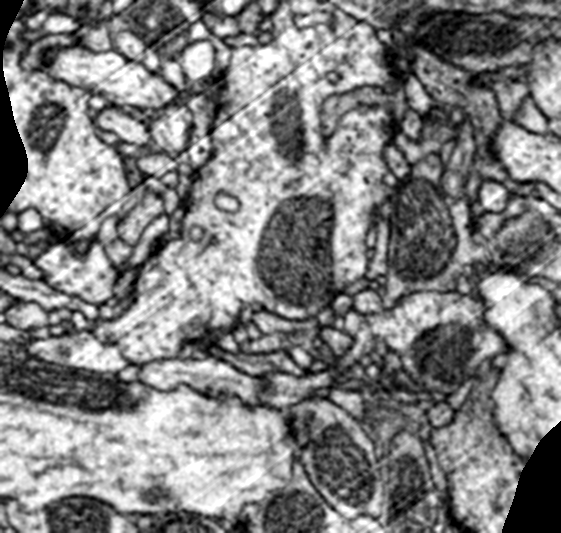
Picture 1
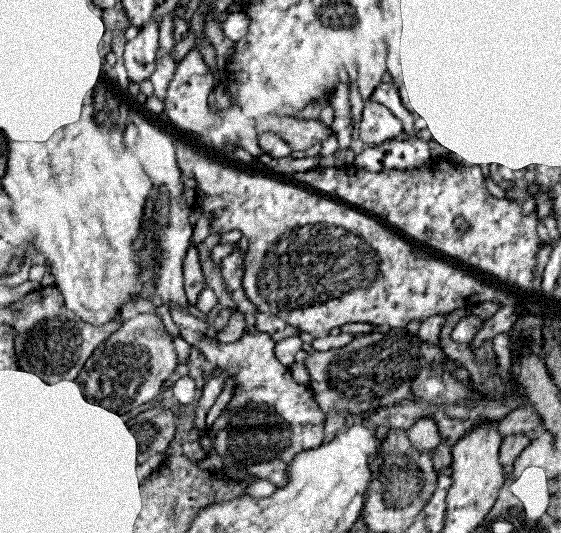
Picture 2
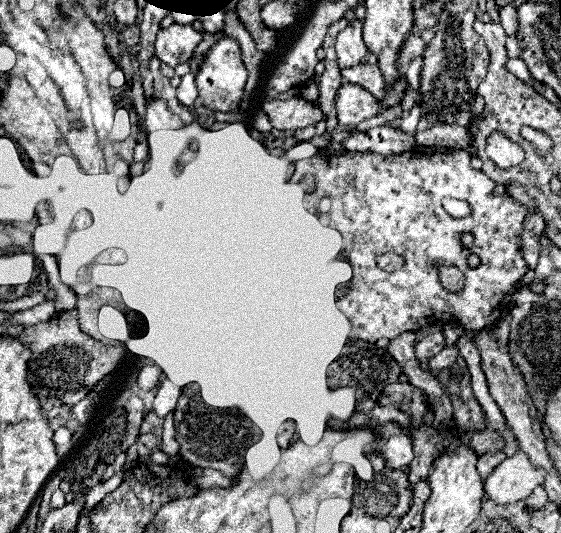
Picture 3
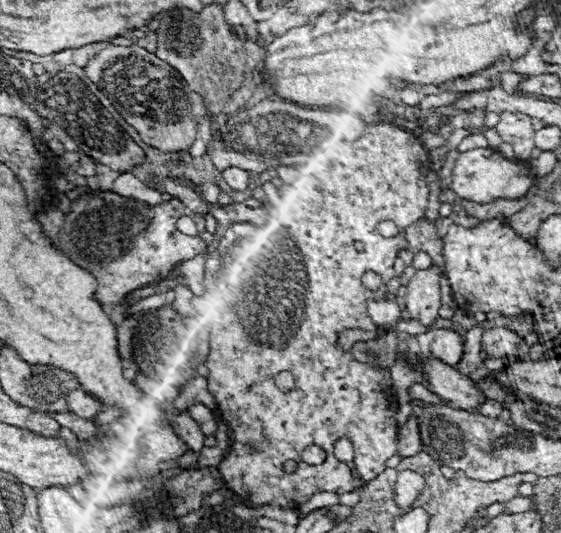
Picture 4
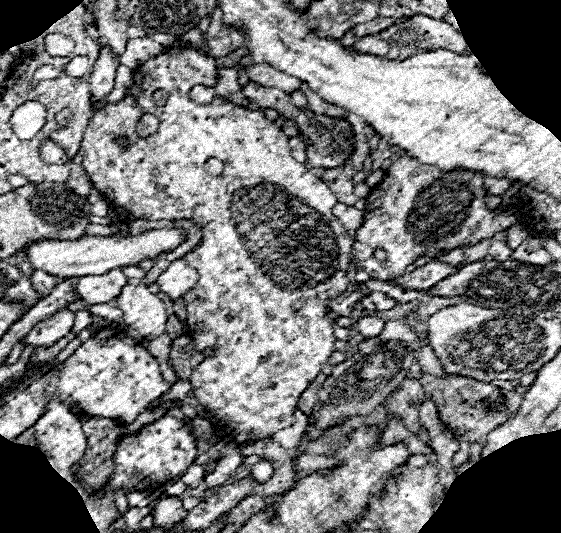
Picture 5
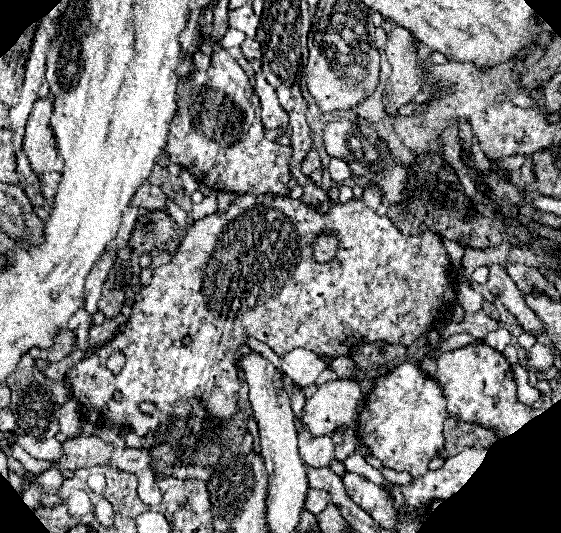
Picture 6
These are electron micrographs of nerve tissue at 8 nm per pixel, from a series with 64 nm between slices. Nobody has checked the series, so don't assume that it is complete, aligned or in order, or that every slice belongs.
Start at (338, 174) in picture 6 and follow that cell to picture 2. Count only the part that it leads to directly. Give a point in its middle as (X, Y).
(208, 299)

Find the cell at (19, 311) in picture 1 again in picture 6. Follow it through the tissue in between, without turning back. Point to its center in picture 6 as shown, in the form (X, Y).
(542, 358)

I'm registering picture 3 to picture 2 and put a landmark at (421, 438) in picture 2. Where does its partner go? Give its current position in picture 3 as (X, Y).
(397, 451)

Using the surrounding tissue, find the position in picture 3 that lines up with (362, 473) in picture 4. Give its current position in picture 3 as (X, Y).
(488, 191)

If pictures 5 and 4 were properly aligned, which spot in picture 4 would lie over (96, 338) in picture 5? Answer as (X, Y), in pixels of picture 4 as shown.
(478, 306)

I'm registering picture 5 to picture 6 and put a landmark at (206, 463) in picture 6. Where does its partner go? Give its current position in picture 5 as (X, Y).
(90, 178)

